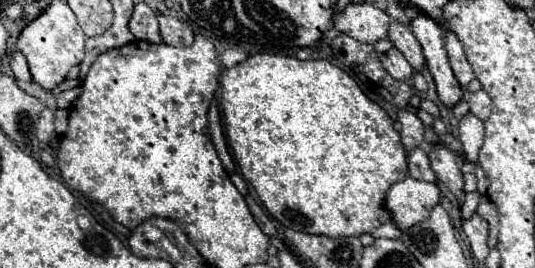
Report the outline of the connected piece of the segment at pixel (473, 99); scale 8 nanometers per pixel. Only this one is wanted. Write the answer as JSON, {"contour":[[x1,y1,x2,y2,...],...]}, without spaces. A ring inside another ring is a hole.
{"contour":[[486,91,470,93,470,95,468,95,468,105,470,105,470,111,472,111,478,119,486,121,486,119,490,117,490,111,492,111,492,99,490,99,490,95,488,95]]}

